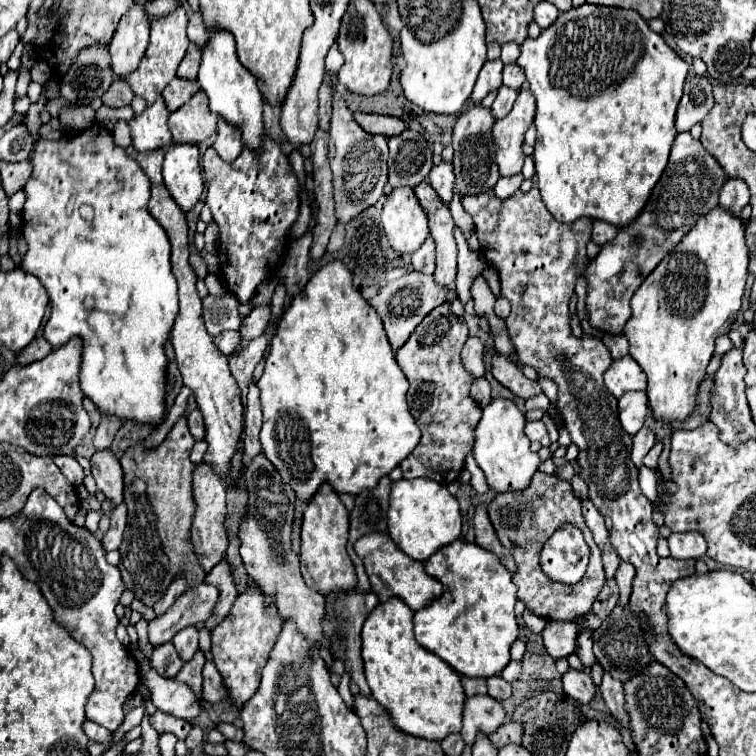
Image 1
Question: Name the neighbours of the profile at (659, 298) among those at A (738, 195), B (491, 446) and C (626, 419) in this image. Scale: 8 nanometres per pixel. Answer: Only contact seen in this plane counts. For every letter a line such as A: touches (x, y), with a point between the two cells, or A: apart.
A: touches (728, 210)
B: apart
C: touches (647, 399)

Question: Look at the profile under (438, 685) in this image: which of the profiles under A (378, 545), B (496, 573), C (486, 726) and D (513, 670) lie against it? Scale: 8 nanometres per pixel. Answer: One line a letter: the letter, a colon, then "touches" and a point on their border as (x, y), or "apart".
A: touches (401, 601)
B: touches (431, 651)
C: touches (462, 714)
D: apart

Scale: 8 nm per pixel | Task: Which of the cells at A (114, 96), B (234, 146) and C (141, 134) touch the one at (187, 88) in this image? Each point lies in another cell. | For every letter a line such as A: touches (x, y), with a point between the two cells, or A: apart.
A: apart
B: apart
C: touches (165, 104)

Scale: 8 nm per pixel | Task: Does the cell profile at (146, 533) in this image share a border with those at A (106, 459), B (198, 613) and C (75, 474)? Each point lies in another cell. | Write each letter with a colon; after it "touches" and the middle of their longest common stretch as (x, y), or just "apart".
A: touches (122, 480)
B: touches (197, 584)
C: apart

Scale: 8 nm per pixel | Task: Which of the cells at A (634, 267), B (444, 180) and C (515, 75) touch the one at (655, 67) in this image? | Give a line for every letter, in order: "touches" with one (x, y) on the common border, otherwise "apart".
A: touches (655, 184)
B: apart
C: touches (521, 69)

